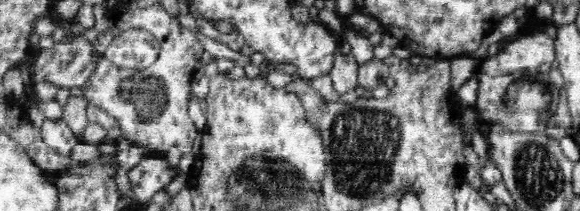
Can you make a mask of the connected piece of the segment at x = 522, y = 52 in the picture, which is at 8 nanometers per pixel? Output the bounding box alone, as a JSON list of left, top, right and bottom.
[479,31,555,76]

